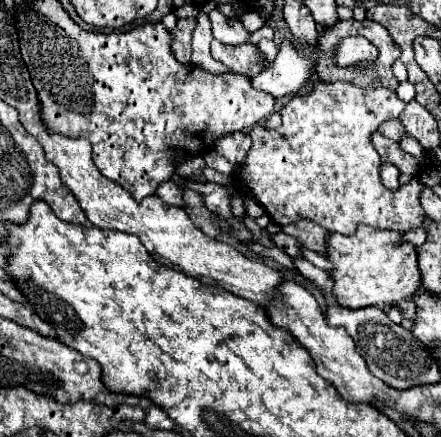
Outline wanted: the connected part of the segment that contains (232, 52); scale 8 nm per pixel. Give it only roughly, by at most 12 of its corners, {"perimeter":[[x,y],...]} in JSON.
{"perimeter":[[212,40],[212,56],[248,78],[264,68],[250,42],[228,46]]}

